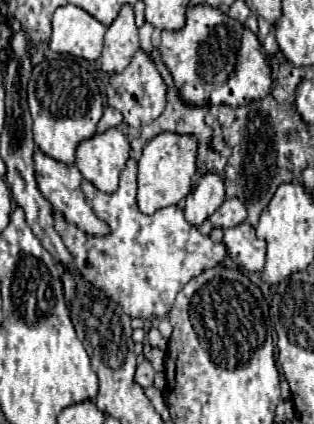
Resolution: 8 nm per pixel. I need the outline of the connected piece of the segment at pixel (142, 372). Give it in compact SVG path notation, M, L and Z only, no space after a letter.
M145 359L137 365L137 371L135 371L135 381L141 385L141 387L151 387L153 385L153 377L155 377L155 371L151 367L151 363Z

